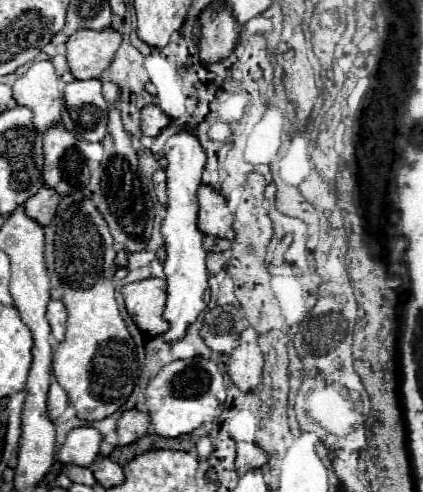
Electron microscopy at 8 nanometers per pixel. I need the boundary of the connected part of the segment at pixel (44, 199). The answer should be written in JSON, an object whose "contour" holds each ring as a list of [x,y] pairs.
{"contour":[[[44,185],[36,195],[32,195],[24,203],[24,209],[28,217],[32,217],[34,221],[38,221],[40,225],[48,225],[56,213],[58,201],[60,201],[60,195],[56,193],[56,189],[50,189]]]}

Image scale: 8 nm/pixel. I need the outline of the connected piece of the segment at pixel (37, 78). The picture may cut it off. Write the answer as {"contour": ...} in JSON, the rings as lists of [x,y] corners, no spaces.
{"contour":[[[52,61],[32,63],[32,67],[12,85],[18,105],[30,107],[38,131],[60,123],[62,119],[62,79],[56,75]]]}

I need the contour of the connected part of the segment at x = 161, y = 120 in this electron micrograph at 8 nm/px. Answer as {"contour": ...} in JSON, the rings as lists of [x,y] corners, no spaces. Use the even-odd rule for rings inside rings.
{"contour":[[[158,105],[144,107],[140,111],[140,115],[142,115],[142,131],[148,137],[158,137],[162,133],[162,129],[166,129],[172,121]]]}

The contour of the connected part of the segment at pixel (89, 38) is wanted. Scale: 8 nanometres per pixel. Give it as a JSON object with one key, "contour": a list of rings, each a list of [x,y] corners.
{"contour":[[[108,27],[102,31],[80,29],[76,31],[68,47],[68,65],[76,79],[96,79],[114,61],[114,55],[122,43],[122,33]]]}

